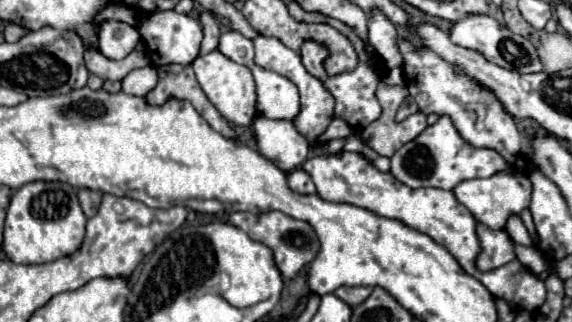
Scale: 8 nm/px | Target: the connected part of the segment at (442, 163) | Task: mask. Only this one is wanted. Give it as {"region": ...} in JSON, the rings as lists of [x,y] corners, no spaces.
{"region":[[[442,115],[434,125],[428,125],[416,141],[410,141],[402,149],[392,155],[390,173],[404,185],[412,189],[420,187],[438,187],[438,189],[454,189],[460,181],[474,177],[492,177],[500,171],[512,169],[512,165],[494,149],[474,147],[462,139],[458,129],[454,127],[448,115]]]}

